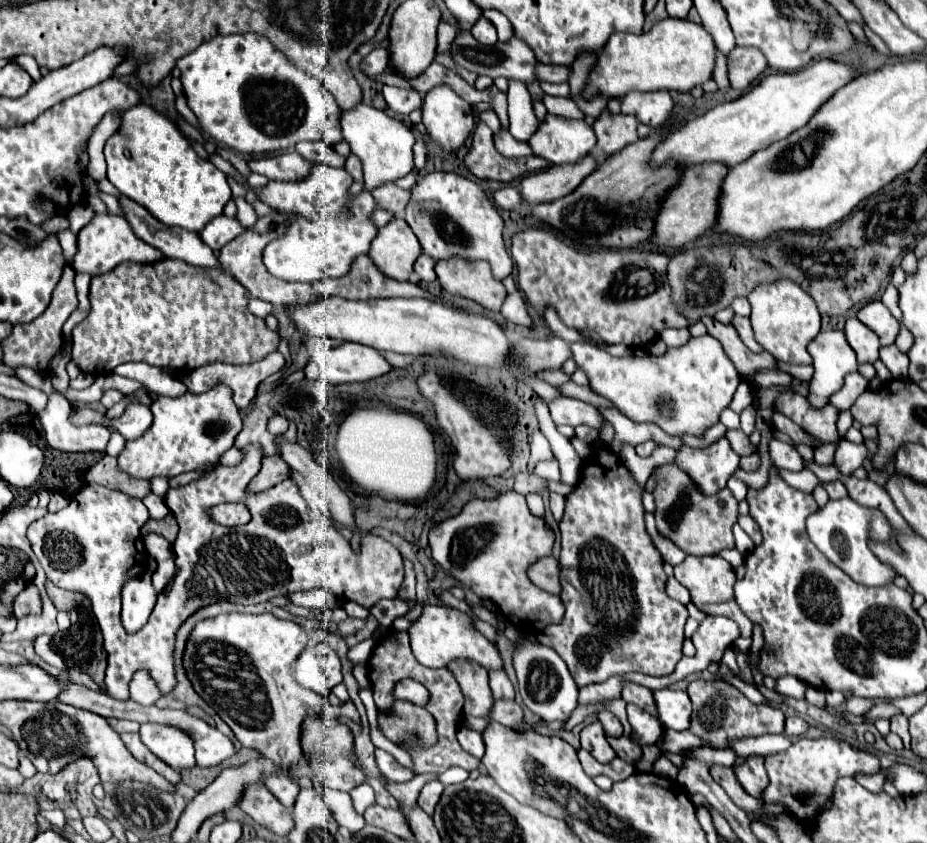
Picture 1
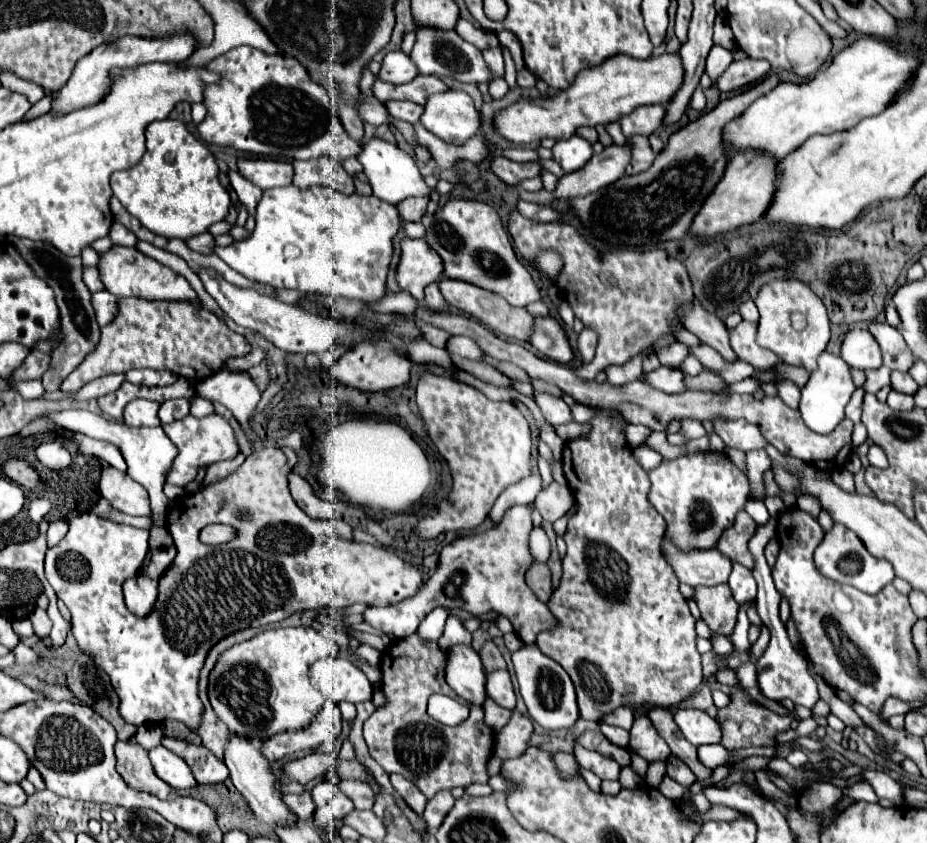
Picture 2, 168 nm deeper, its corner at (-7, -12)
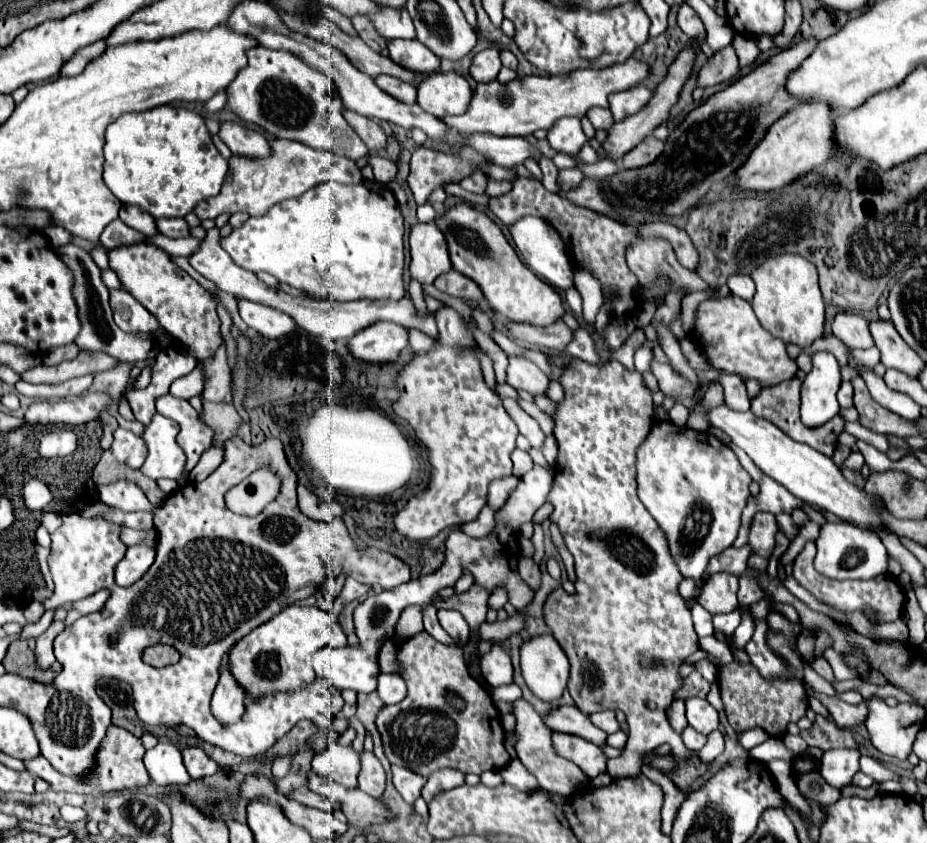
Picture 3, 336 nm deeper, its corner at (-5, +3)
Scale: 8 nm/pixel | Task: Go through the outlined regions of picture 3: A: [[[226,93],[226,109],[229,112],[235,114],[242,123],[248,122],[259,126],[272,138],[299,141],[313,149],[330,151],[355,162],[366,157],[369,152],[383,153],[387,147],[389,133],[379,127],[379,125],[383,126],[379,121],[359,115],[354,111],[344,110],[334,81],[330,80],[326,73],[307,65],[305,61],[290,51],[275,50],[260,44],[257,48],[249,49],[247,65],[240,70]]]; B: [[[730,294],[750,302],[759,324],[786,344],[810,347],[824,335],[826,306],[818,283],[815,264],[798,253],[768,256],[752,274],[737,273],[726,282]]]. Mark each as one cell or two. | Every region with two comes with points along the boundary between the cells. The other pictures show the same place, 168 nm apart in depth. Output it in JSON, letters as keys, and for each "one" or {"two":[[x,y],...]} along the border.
{"A":{"two":[[344,110],[343,118],[369,151]]},"B":{"two":[[750,274],[749,276],[755,285],[755,292],[750,301]]}}

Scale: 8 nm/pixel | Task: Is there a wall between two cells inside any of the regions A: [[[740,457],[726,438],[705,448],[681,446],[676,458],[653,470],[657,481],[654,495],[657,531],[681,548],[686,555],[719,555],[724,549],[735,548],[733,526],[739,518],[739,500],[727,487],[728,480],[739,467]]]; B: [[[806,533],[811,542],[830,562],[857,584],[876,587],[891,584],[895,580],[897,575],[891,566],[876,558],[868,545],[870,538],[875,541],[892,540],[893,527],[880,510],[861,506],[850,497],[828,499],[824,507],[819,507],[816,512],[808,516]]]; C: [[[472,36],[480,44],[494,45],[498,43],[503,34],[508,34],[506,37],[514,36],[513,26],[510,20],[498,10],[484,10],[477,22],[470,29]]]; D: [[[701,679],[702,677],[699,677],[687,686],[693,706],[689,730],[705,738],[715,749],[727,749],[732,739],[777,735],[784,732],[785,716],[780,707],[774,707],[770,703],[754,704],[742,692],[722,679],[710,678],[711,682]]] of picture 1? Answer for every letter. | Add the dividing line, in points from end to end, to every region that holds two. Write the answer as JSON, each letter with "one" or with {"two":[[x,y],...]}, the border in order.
{"A":{"two":[[673,462],[706,495],[712,495],[724,486],[726,487]]},"B":"one","C":{"two":[[482,15],[493,26],[501,36]]},"D":"one"}

